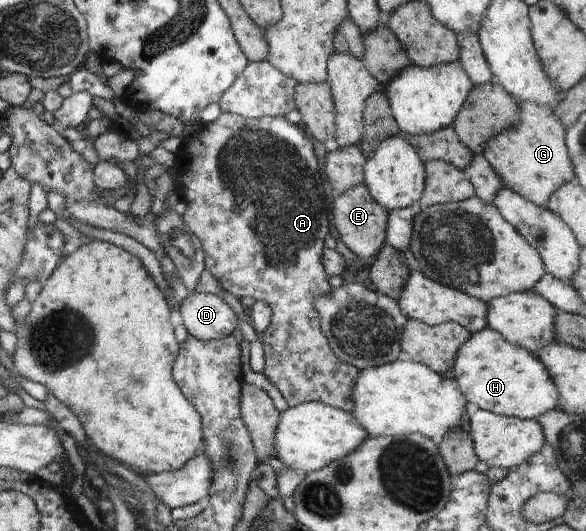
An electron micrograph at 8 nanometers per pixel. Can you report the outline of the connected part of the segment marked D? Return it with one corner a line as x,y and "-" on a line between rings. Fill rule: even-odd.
194,291
179,302
183,325
191,337
200,340
223,339
238,326
233,309
218,295

